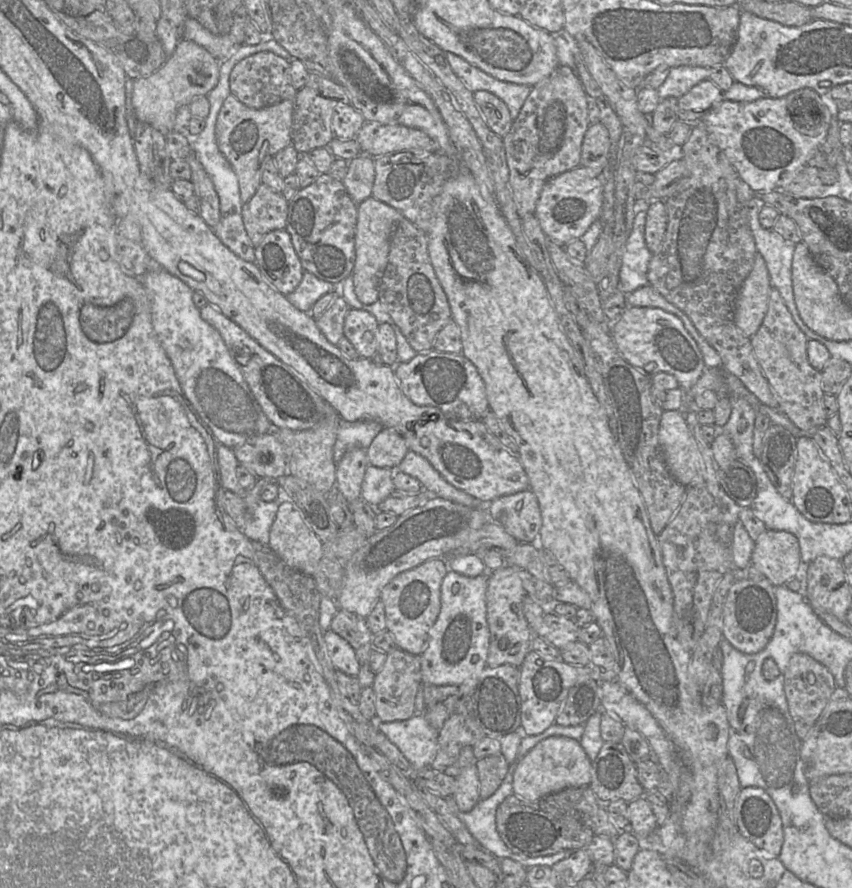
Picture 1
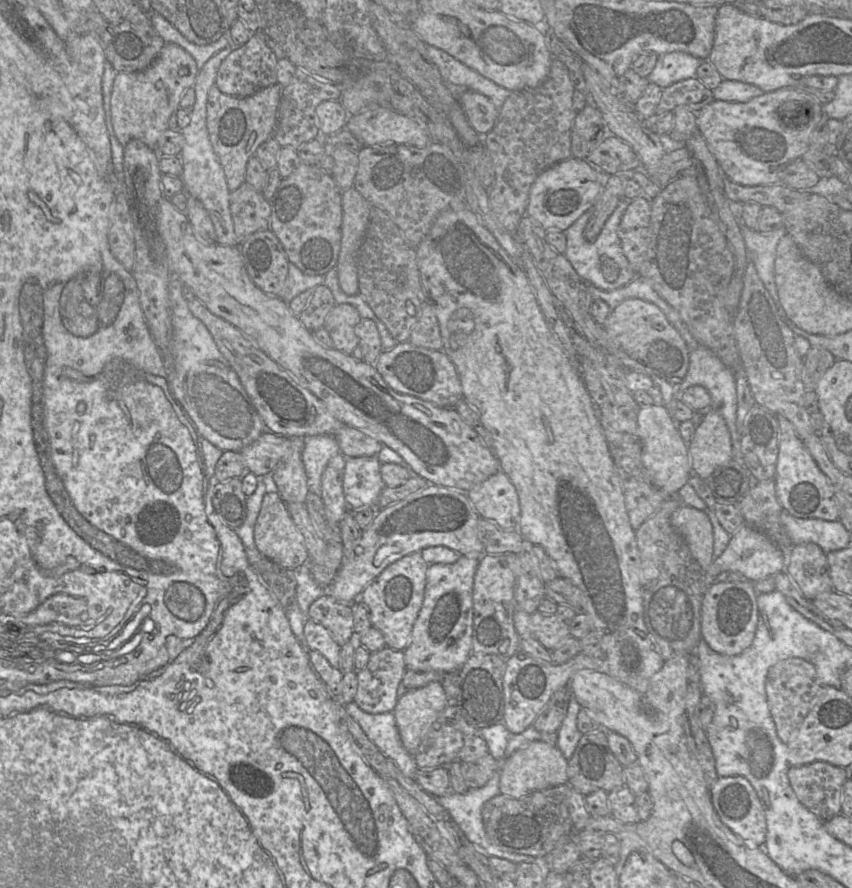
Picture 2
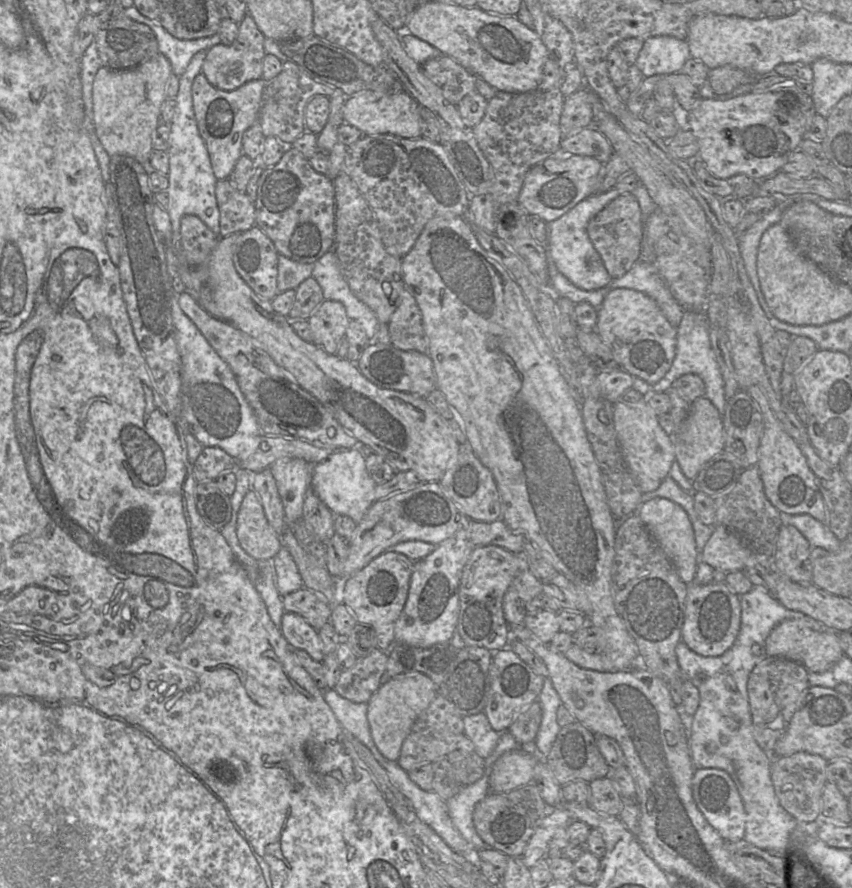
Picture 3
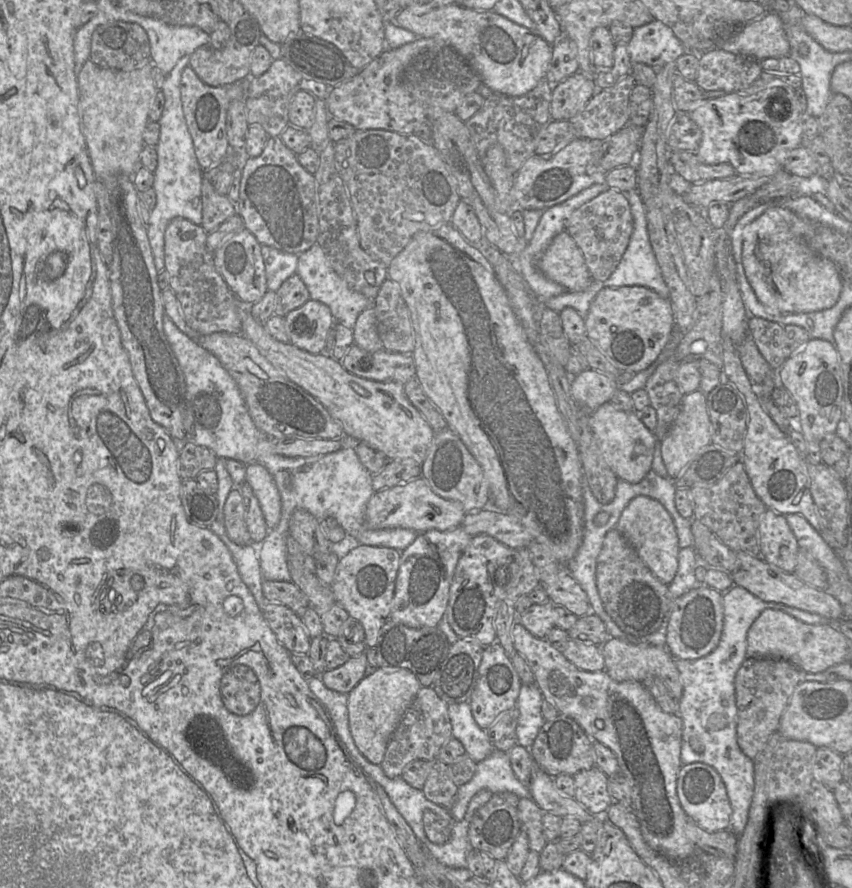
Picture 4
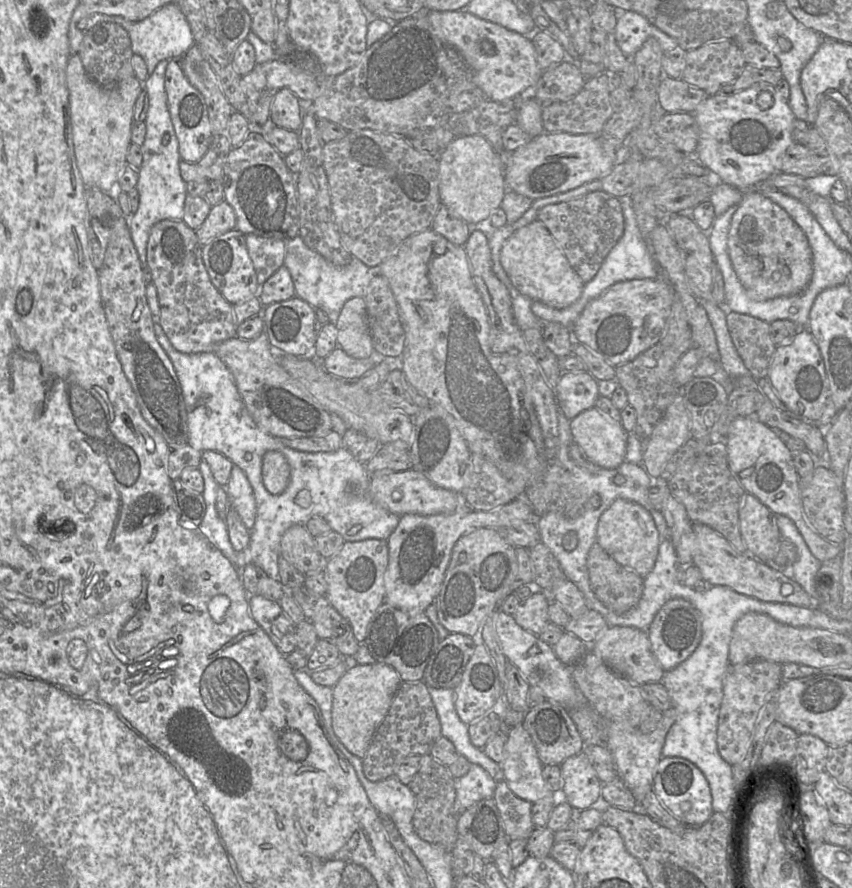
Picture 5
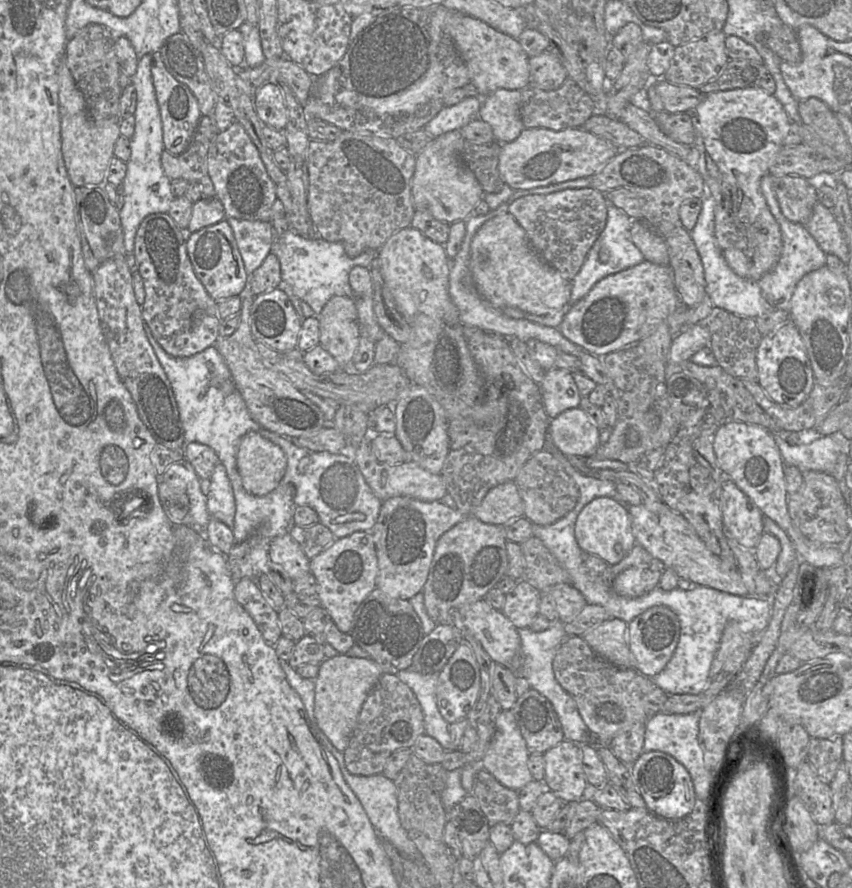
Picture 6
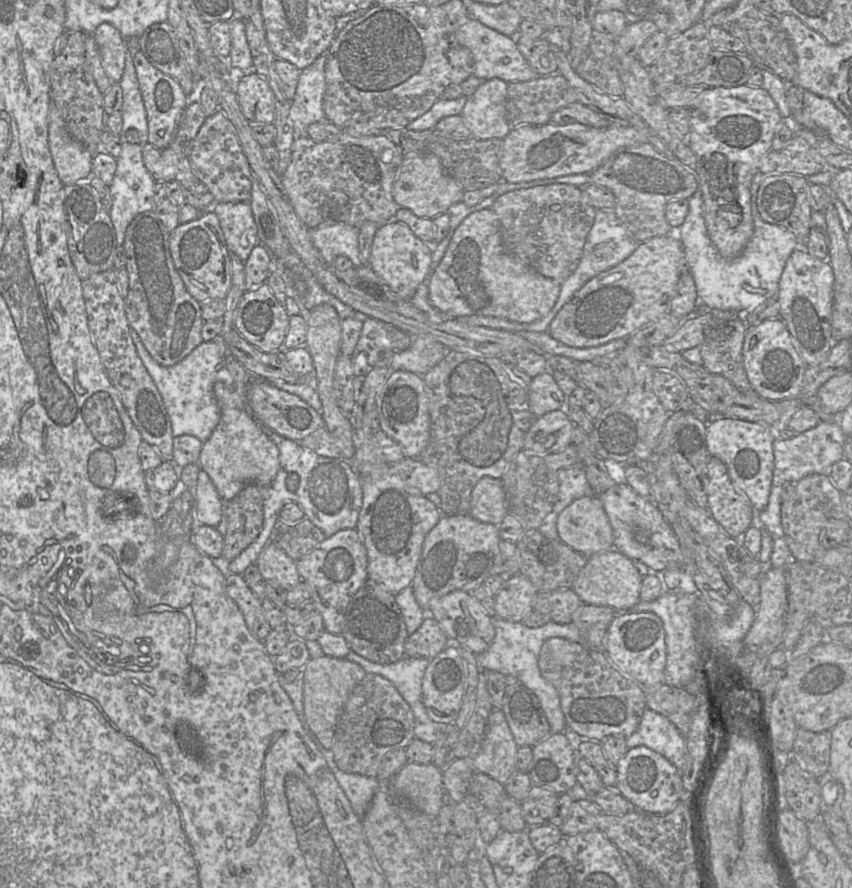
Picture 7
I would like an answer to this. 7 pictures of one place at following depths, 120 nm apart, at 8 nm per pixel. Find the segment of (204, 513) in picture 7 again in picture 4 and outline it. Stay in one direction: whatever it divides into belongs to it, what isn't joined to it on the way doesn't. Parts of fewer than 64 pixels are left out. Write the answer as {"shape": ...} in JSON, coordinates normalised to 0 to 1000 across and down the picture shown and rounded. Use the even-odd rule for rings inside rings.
{"shape":[[[289,524],[288,543],[295,548],[309,577],[316,597],[323,595],[330,581],[330,560],[322,537],[308,524]]]}

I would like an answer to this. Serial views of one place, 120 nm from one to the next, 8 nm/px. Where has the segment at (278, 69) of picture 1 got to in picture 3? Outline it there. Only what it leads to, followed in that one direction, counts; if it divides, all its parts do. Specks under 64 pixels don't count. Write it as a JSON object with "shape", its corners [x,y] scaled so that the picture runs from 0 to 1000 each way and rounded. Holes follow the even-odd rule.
{"shape":[[[291,15],[279,28],[281,36],[275,47],[270,51],[258,48],[245,54],[237,72],[236,82],[252,99],[258,101],[277,101],[288,93],[308,87],[309,66],[312,62],[311,41]]]}

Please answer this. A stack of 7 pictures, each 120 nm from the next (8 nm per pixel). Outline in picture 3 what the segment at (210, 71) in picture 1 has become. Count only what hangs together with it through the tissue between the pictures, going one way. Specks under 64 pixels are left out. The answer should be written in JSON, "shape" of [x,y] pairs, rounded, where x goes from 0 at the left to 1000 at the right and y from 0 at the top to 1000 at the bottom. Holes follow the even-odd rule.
{"shape":[[[184,60],[174,69],[151,79],[120,74],[108,99],[110,149],[129,177],[151,176],[173,185],[178,171],[178,151],[187,142],[188,120],[196,110],[195,93],[203,83],[198,68]]]}

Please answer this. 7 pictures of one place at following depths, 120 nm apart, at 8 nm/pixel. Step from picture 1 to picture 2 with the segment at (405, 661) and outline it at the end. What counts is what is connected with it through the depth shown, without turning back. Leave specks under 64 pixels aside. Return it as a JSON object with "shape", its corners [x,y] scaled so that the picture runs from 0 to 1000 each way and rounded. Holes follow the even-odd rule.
{"shape":[[[452,729],[446,733],[434,735],[428,752],[423,756],[415,756],[420,771],[414,792],[430,803],[460,803],[468,784],[477,778],[471,771],[477,755],[473,733],[465,733]]]}

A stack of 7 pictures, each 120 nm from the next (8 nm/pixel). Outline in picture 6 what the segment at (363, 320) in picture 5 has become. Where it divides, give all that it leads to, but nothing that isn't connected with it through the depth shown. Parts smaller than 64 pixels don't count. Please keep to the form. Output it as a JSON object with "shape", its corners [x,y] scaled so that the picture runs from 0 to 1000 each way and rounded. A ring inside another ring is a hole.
{"shape":[[[390,334],[371,358],[374,361],[376,372],[374,390],[391,401],[400,417],[407,414],[424,380],[417,334]]]}

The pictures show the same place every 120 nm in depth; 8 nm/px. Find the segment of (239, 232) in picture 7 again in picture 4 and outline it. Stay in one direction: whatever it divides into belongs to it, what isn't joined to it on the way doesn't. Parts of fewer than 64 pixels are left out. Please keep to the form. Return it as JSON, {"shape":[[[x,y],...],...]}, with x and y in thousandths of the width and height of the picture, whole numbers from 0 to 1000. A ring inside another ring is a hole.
{"shape":[[[313,276],[306,277],[306,284],[311,296],[315,327],[324,329],[336,314],[347,309],[350,287]]]}

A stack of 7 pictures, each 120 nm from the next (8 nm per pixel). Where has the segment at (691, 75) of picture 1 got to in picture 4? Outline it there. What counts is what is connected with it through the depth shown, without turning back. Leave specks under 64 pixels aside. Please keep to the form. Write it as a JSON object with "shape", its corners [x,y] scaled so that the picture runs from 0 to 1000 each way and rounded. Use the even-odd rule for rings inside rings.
{"shape":[[[770,23],[744,32],[742,43],[734,53],[742,71],[765,77],[791,72],[805,59],[790,35]]]}

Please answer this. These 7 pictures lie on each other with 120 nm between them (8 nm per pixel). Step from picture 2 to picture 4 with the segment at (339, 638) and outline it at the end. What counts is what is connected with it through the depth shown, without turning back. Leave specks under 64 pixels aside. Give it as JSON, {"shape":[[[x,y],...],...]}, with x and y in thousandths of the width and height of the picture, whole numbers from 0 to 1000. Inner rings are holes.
{"shape":[[[310,653],[308,666],[315,677],[337,682],[350,694],[363,684],[362,675],[343,654]]]}

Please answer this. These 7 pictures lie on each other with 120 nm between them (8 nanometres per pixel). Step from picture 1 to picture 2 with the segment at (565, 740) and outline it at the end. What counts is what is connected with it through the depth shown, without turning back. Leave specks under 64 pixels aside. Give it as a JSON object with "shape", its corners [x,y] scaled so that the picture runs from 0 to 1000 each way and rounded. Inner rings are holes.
{"shape":[[[626,834],[604,846],[594,856],[585,858],[587,869],[587,894],[604,900],[616,898],[628,891],[667,882],[667,855],[662,852],[653,838]]]}

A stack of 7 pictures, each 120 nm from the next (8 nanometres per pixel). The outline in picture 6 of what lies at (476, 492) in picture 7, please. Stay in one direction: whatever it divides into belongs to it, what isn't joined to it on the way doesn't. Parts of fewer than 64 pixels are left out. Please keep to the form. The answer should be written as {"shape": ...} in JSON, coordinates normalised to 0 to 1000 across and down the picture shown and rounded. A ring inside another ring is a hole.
{"shape":[[[597,542],[575,551],[554,580],[567,589],[586,592],[615,582],[615,566],[604,544]]]}

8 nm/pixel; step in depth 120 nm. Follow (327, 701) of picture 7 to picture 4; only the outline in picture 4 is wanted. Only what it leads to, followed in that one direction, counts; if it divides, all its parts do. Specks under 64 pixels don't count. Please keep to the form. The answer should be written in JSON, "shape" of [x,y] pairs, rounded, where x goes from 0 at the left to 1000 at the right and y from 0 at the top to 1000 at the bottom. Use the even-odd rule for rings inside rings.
{"shape":[[[432,751],[432,759],[407,782],[412,829],[421,847],[434,859],[447,860],[461,824],[494,774],[489,764],[475,753]]]}

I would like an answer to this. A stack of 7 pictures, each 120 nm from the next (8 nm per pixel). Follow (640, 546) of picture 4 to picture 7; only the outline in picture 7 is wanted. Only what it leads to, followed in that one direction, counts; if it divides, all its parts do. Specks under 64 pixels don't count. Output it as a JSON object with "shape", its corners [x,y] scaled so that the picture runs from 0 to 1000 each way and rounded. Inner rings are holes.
{"shape":[[[702,559],[671,564],[654,582],[657,608],[687,625],[697,625],[719,616],[718,592]]]}

